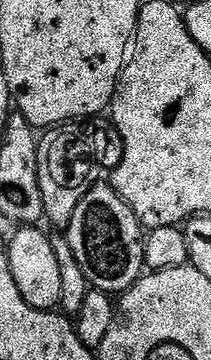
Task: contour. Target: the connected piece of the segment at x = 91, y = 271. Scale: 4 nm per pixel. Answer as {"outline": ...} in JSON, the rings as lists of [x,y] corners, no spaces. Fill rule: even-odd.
{"outline":[[[97,183],[78,203],[74,219],[70,219],[66,234],[78,266],[85,273],[89,286],[109,295],[123,295],[145,272],[145,230],[130,211],[130,207],[108,183]]]}

